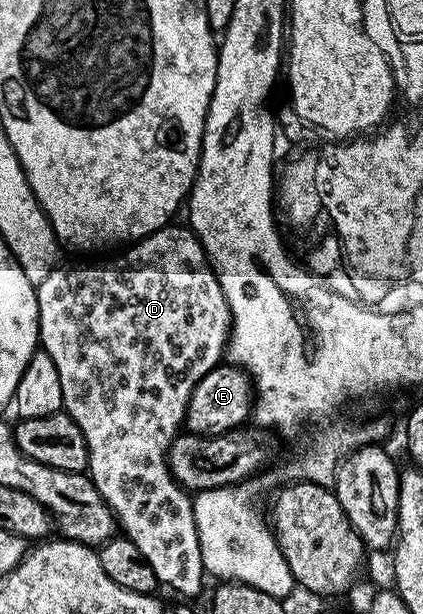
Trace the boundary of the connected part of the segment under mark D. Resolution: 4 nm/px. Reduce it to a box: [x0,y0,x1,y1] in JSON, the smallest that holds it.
[37,226,230,595]

